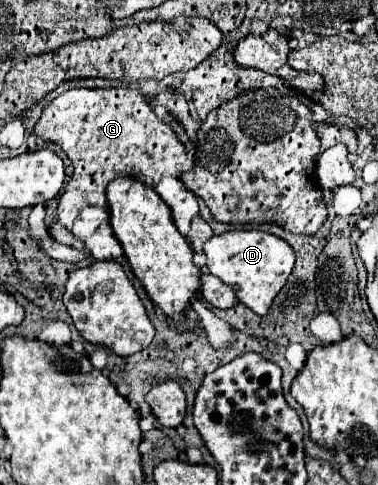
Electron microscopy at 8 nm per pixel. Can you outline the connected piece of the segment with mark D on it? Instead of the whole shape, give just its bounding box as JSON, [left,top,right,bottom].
[203,230,295,314]

